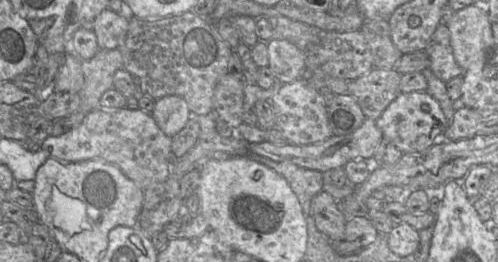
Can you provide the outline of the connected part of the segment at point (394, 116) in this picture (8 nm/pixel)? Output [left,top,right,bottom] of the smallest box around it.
[376,91,449,154]

